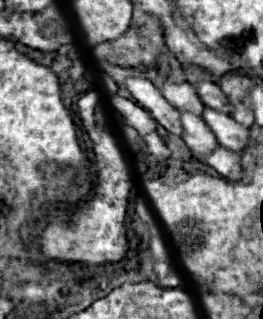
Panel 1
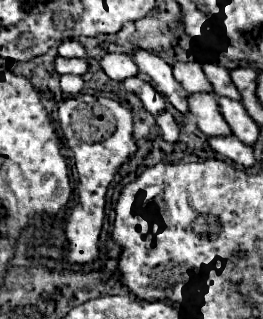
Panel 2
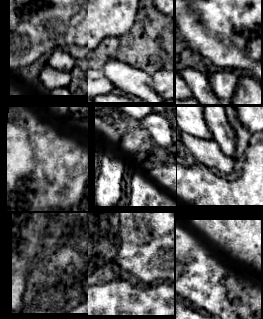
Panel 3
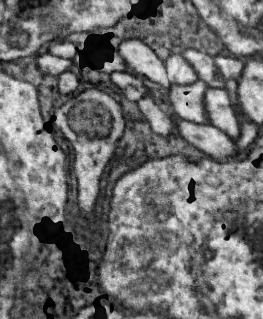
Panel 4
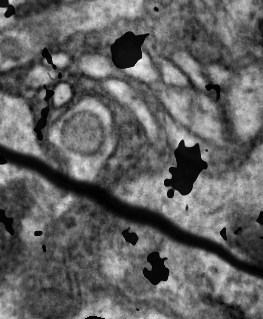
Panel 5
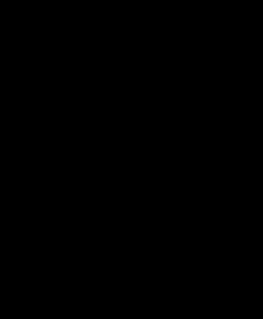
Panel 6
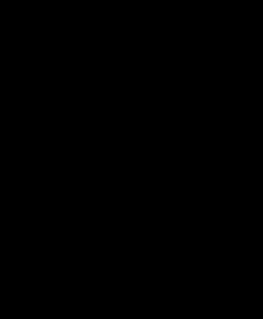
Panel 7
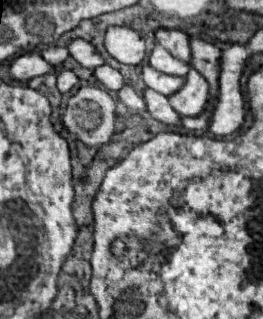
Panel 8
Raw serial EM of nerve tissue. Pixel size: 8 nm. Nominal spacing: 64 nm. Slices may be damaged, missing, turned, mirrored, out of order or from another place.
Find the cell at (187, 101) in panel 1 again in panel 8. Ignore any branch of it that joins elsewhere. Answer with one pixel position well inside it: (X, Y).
(161, 60)

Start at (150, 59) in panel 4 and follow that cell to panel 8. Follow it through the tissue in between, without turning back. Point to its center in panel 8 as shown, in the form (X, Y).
(125, 45)

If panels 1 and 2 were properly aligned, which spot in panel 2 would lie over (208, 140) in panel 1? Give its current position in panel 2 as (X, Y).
(226, 131)

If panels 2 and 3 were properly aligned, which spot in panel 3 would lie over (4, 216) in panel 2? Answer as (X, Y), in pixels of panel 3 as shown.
(24, 194)

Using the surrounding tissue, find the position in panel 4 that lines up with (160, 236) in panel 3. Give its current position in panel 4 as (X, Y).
(151, 257)

